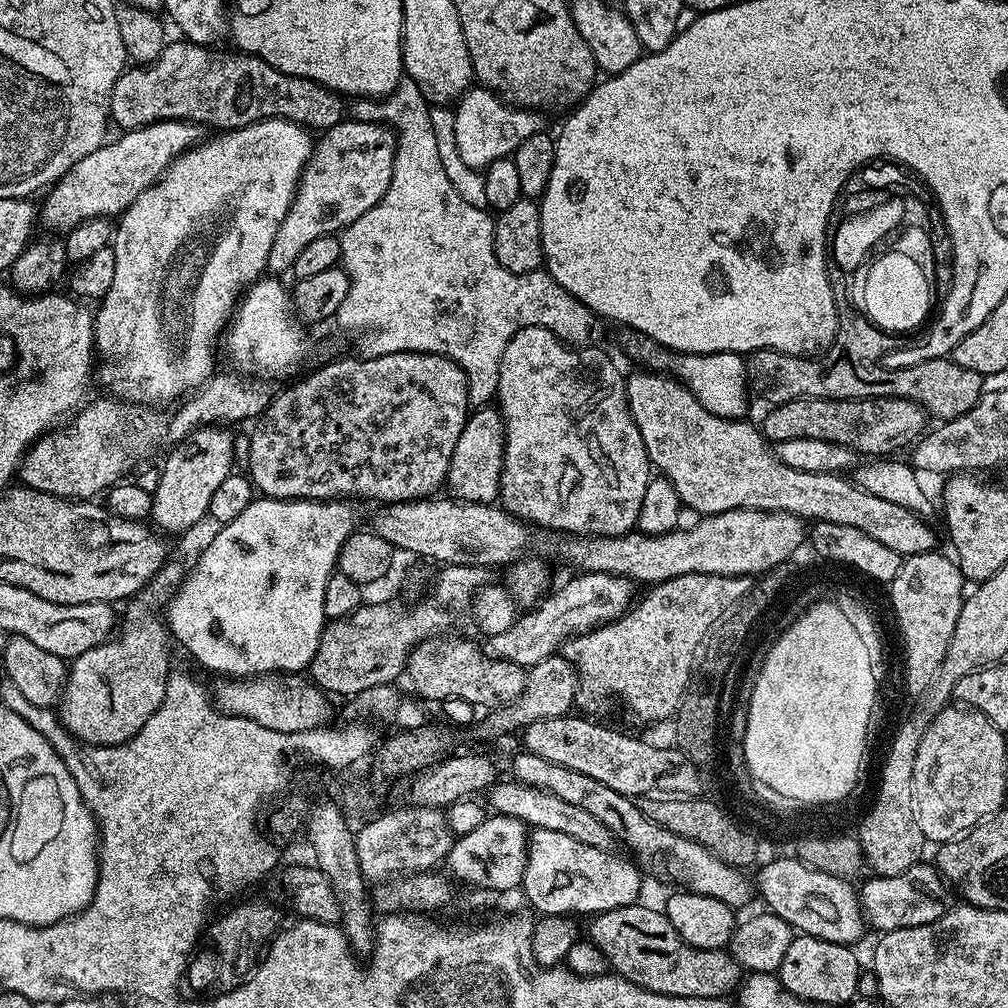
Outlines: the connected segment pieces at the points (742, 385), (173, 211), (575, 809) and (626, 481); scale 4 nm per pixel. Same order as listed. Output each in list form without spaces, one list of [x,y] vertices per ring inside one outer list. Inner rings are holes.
[[[632,338],[628,344],[628,352],[636,360],[641,360],[643,367],[648,370],[655,370],[665,374],[671,373],[680,380],[702,402],[710,414],[718,414],[722,418],[739,420],[747,417],[748,396],[748,375],[744,365],[745,357],[739,352],[719,352],[718,354],[706,354],[705,356],[689,356],[686,352],[678,352],[673,355],[666,348],[655,344],[647,338]]]
[[[284,119],[259,120],[257,124],[224,130],[213,136],[216,136],[213,140],[204,138],[199,144],[187,148],[160,175],[159,180],[155,180],[145,192],[138,194],[138,198],[119,217],[115,225],[110,245],[114,250],[114,282],[110,282],[110,290],[103,300],[99,301],[92,322],[94,352],[97,357],[101,356],[104,359],[101,364],[98,364],[100,384],[104,388],[109,388],[112,391],[109,393],[115,399],[130,404],[164,406],[160,404],[168,404],[176,399],[179,401],[212,379],[214,375],[212,367],[216,364],[212,347],[215,344],[217,347],[218,337],[225,331],[242,293],[249,284],[265,275],[270,258],[270,246],[274,246],[274,234],[278,234],[278,226],[282,226],[282,218],[286,218],[292,201],[296,198],[296,188],[300,184],[300,176],[304,173],[304,167],[310,158],[314,143],[313,137],[308,137],[311,136],[309,129]]]
[[[515,778],[501,779],[499,782],[487,789],[487,803],[492,803],[491,811],[501,816],[518,818],[527,824],[529,829],[535,830],[558,830],[558,834],[570,834],[570,838],[578,838],[578,842],[585,843],[586,846],[594,846],[596,850],[606,850],[616,852],[618,841],[616,836],[594,814],[589,814],[587,810],[582,810],[582,806],[573,806],[571,802],[566,802],[563,798],[558,798],[558,794],[550,794],[541,788],[535,788],[529,784],[523,784],[521,780]]]
[[[526,326],[510,338],[510,346],[506,346],[506,354],[502,354],[495,399],[504,418],[504,465],[498,500],[511,516],[517,516],[519,520],[537,529],[553,528],[554,531],[560,532],[556,534],[574,536],[627,536],[636,528],[638,514],[642,510],[642,497],[646,494],[646,486],[650,479],[650,465],[642,434],[638,434],[638,426],[628,409],[625,379],[625,373],[622,374],[616,369],[615,362],[600,349],[600,346],[569,348],[554,333],[542,326]]]

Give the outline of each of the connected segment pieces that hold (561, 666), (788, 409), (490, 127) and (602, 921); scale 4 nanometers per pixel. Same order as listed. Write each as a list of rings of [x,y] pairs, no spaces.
[[[557,654],[547,656],[533,668],[527,669],[524,678],[524,690],[520,697],[509,704],[502,704],[491,709],[488,716],[480,724],[480,732],[484,736],[504,736],[507,732],[522,730],[527,724],[539,720],[549,720],[559,716],[567,716],[573,711],[578,691],[578,673],[569,660]]]
[[[810,396],[803,400],[791,400],[785,404],[777,404],[767,409],[764,416],[762,431],[765,440],[789,440],[790,438],[822,438],[822,442],[838,442],[842,446],[854,449],[858,454],[865,452],[868,458],[888,458],[899,448],[907,449],[925,435],[924,420],[926,413],[922,406],[897,396],[870,396],[867,398],[845,398],[842,400],[827,400],[821,396]]]
[[[473,86],[455,101],[454,139],[458,154],[466,166],[483,170],[494,162],[511,157],[530,134],[545,131],[546,124],[539,111],[509,104],[503,96],[496,95],[483,86]]]
[[[637,902],[593,915],[591,920],[592,925],[586,932],[587,939],[591,940],[594,946],[598,946],[598,950],[602,950],[602,954],[608,960],[609,969],[615,975],[626,978],[654,994],[681,996],[682,998],[724,998],[737,991],[742,979],[742,969],[736,963],[731,951],[719,948],[702,950],[690,946],[680,937],[678,930],[670,926],[668,917],[659,907],[647,908],[644,902]]]

